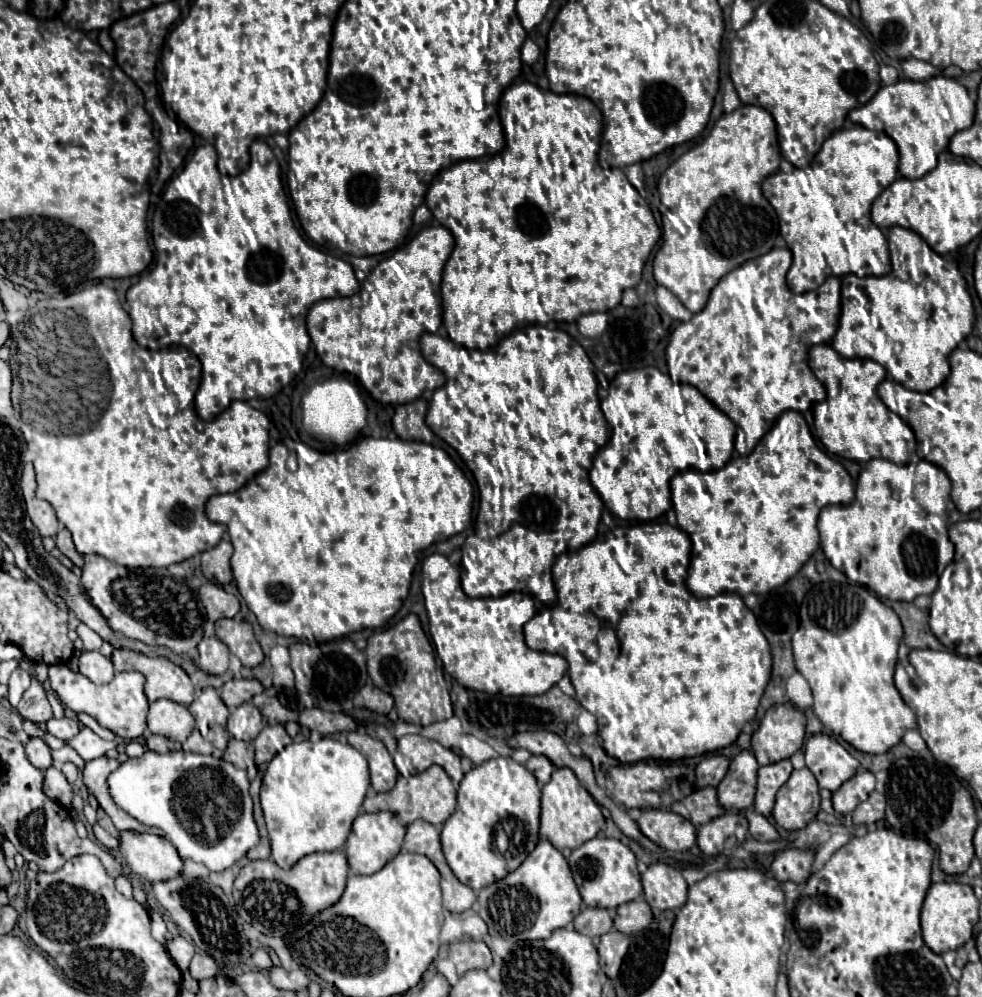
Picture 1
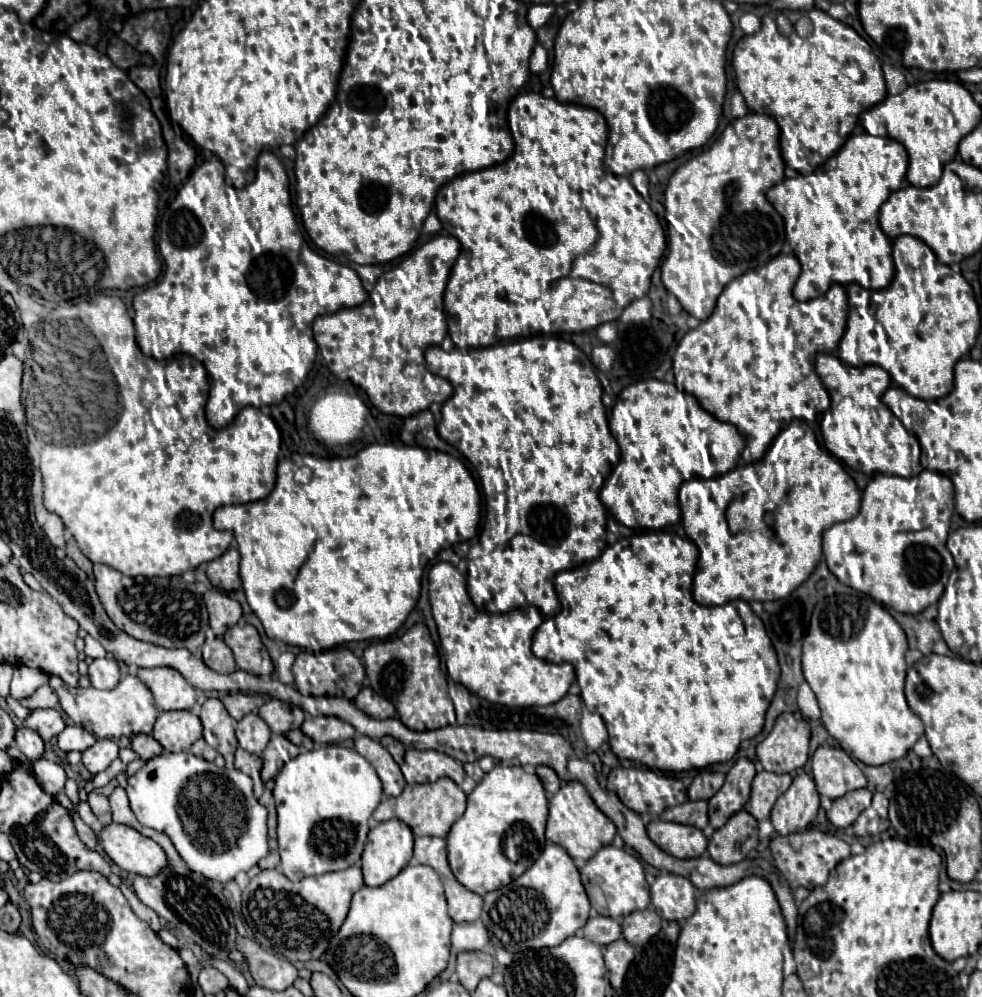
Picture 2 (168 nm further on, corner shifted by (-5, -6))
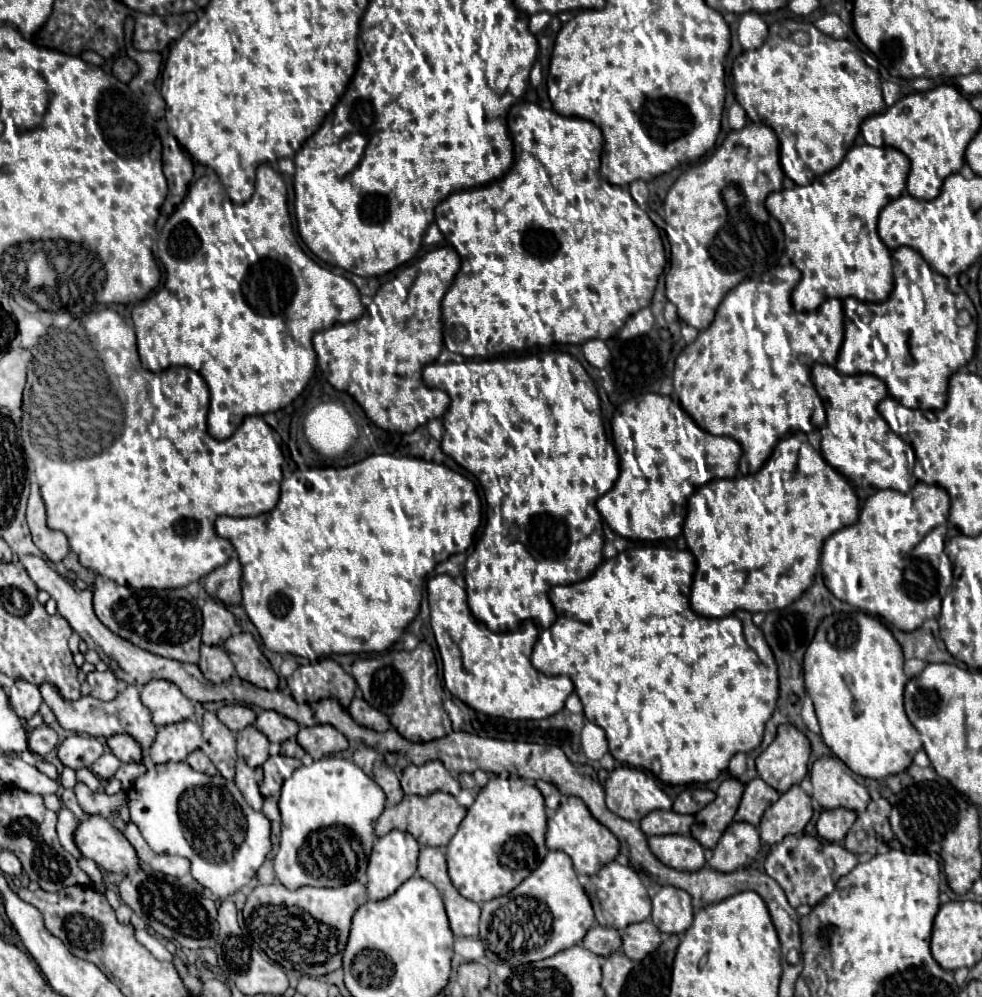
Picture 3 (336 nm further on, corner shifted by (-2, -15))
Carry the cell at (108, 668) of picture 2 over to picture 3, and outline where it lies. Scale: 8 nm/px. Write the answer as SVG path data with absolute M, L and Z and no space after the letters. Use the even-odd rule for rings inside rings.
M106 669L102 673L100 671L88 673L88 683L92 687L92 697L96 697L100 701L112 701L120 691L120 683L110 669Z

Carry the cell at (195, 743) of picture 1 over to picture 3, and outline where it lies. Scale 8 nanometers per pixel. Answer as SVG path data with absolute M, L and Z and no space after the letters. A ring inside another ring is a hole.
M194 751L194 753L190 753L190 755L186 757L186 763L188 763L192 769L200 771L200 773L206 773L206 769L210 767L210 759L208 759L202 751Z

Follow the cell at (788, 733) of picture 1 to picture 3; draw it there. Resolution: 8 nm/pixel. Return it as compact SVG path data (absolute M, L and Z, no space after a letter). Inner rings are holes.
M786 723L778 727L776 739L756 759L760 777L784 793L792 785L798 785L808 773L810 741L794 725Z

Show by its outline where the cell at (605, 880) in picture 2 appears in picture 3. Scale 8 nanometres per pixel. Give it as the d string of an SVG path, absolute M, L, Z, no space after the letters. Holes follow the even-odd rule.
M616 861L604 865L600 869L600 873L590 877L590 883L596 887L596 897L600 901L602 907L602 915L606 919L606 925L616 927L616 929L626 929L632 923L640 923L646 921L650 917L652 911L652 903L648 897L646 887L642 885L638 873L632 867L624 867Z

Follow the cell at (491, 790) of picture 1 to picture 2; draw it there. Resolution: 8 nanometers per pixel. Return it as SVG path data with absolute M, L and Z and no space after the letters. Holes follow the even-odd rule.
M497 764L491 772L483 776L483 780L473 788L473 792L467 796L467 810L465 814L453 824L453 828L447 834L447 850L449 850L449 866L455 878L471 892L483 896L487 892L493 892L501 886L507 886L515 878L519 878L543 852L545 846L545 822L547 822L547 796L543 790L543 784L535 774L523 772L521 766L507 766L507 764ZM505 834L515 838L519 858L517 862L509 860L505 856L503 840Z

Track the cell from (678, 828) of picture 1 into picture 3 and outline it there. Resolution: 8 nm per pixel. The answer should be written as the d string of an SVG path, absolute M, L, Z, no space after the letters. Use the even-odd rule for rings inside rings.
M690 835L648 837L652 853L668 867L678 871L698 871L704 867L704 847Z

